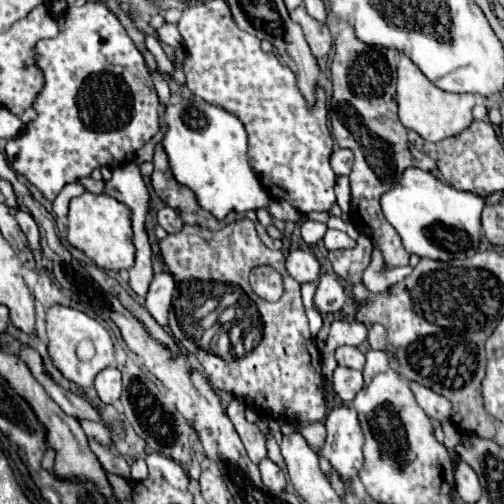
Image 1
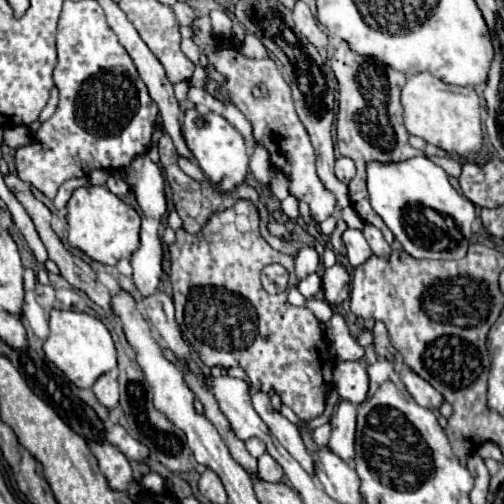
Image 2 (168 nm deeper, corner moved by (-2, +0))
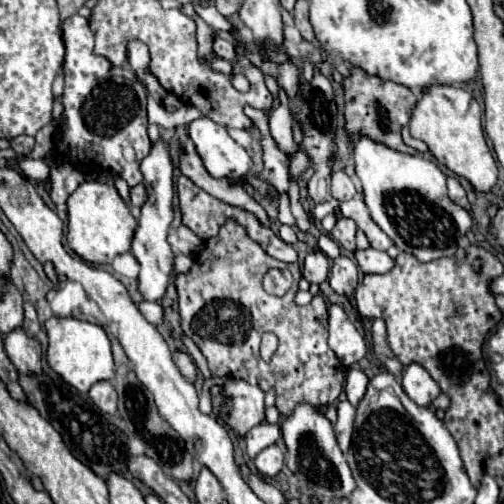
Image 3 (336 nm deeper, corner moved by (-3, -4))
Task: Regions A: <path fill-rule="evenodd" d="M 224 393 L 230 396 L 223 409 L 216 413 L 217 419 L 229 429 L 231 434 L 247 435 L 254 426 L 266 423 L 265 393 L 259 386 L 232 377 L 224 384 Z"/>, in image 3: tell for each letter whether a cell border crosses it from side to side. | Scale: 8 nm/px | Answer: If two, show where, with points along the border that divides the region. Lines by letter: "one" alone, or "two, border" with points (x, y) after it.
A: one

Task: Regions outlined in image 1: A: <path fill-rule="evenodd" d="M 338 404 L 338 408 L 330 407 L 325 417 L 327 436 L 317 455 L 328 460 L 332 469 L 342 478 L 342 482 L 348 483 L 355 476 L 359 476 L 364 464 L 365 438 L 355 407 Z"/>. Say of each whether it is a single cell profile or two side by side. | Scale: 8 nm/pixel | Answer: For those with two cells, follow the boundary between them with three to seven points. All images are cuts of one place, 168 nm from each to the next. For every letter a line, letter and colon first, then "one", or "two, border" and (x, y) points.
A: one

